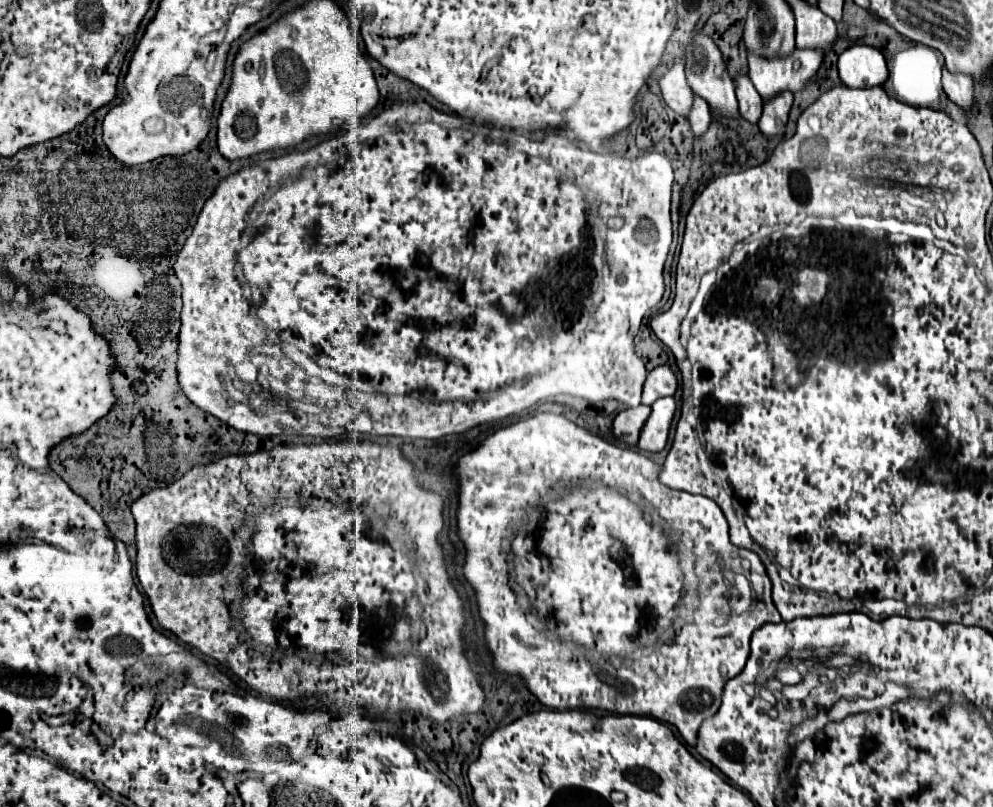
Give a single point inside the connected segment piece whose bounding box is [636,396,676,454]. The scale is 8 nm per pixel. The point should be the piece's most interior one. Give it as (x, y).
(653, 436)

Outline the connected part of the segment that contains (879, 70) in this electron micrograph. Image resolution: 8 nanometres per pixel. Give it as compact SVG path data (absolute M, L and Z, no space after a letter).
M854 44L838 56L838 72L848 88L880 86L888 78L886 60L878 48Z

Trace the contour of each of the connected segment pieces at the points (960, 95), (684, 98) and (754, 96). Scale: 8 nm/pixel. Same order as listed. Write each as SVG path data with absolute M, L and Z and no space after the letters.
M944 66L944 72L942 72L942 86L944 86L944 92L948 94L948 98L952 102L956 102L960 108L970 108L972 106L972 78L970 76L964 76L962 72L948 72L948 68Z
M674 58L674 64L664 74L660 74L658 86L664 102L674 112L686 116L688 108L692 106L692 90L684 78L684 62L680 58Z
M736 76L734 84L736 84L736 98L738 98L738 104L740 104L740 114L748 122L756 124L758 118L760 118L760 112L762 112L760 94L756 92L756 88L754 88L754 84L748 76Z

